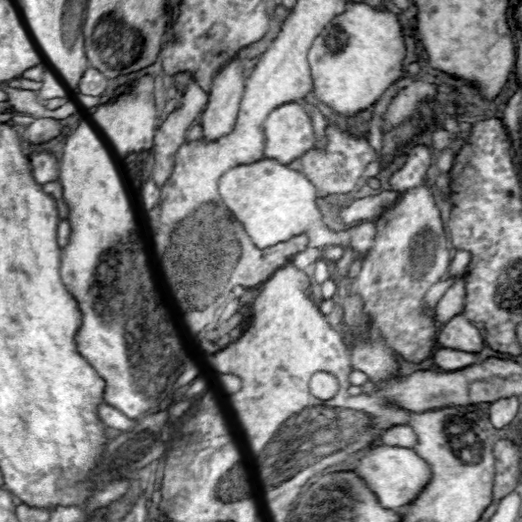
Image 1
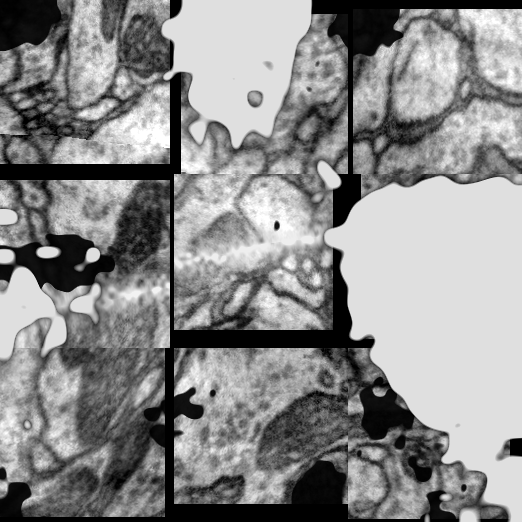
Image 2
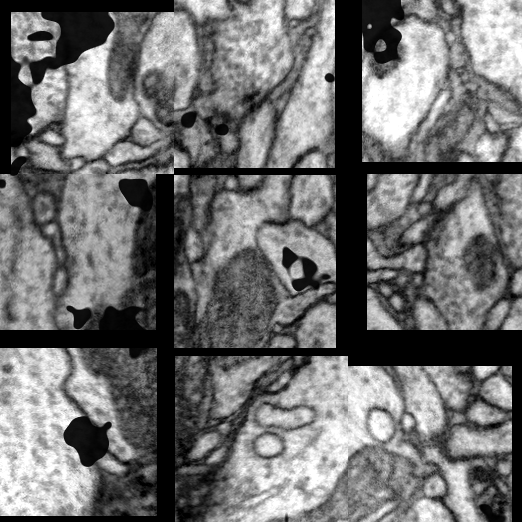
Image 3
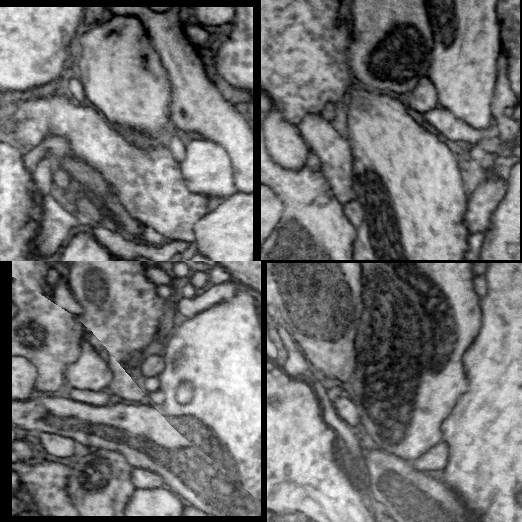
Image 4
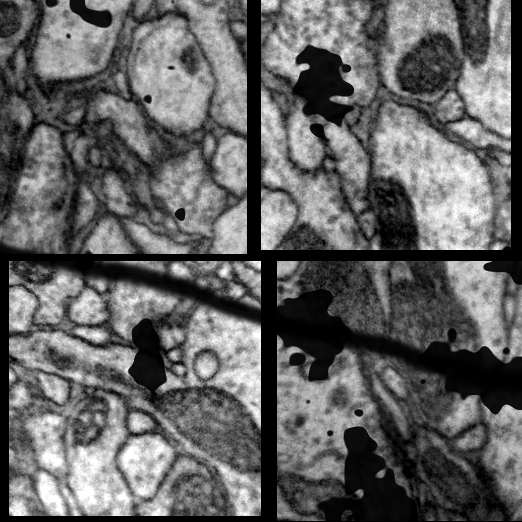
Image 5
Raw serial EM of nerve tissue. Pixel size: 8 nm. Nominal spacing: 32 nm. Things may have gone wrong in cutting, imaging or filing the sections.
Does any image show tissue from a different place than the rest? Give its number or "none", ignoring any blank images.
none

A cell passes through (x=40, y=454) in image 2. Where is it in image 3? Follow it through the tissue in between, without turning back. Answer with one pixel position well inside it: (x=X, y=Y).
(x=108, y=463)

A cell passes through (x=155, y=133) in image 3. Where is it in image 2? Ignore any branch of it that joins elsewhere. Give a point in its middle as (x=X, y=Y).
(x=122, y=88)

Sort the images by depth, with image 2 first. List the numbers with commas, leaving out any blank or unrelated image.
2, 4, 5, 1, 3

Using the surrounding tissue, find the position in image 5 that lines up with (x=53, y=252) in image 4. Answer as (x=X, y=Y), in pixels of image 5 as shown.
(x=77, y=240)

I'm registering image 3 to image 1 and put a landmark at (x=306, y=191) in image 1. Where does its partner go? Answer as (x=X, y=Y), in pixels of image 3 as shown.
(x=326, y=248)

